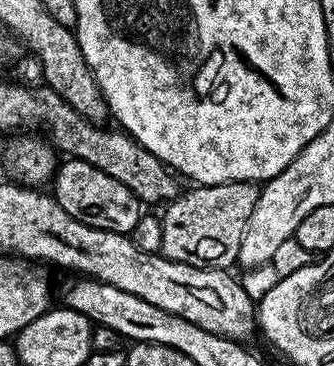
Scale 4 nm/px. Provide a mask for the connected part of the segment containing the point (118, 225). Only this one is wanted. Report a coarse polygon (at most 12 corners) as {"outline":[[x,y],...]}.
{"outline":[[79,158],[52,193],[68,216],[129,236],[144,213],[131,190]]}

